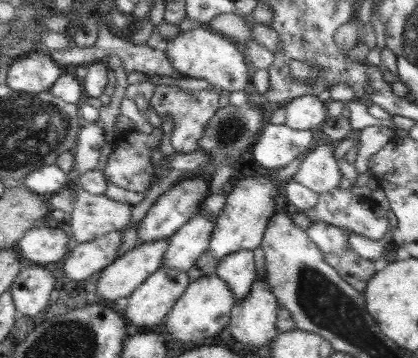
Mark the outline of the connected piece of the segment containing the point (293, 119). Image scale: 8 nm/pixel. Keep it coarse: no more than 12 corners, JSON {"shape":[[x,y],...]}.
{"shape":[[315,95],[291,99],[285,125],[318,131],[329,119]]}

